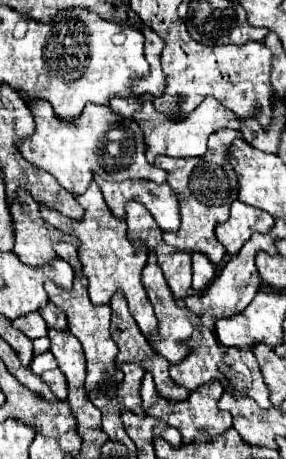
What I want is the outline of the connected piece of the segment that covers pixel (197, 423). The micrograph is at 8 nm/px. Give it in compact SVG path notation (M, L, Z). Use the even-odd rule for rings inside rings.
M145 373L143 387L141 387L141 397L143 397L143 409L145 409L145 413L151 415L151 417L161 419L161 421L165 421L165 423L169 423L173 427L177 427L181 431L181 435L183 435L183 443L193 441L195 433L199 433L199 431L205 431L211 437L217 437L217 435L221 435L223 431L227 431L233 425L231 423L231 413L229 411L219 411L219 407L217 407L217 401L219 401L221 395L223 395L223 385L217 379L211 381L211 383L207 383L207 385L203 385L203 387L199 387L199 389L195 389L195 391L191 391L185 401L163 399L157 393L157 389L155 389L151 373Z

